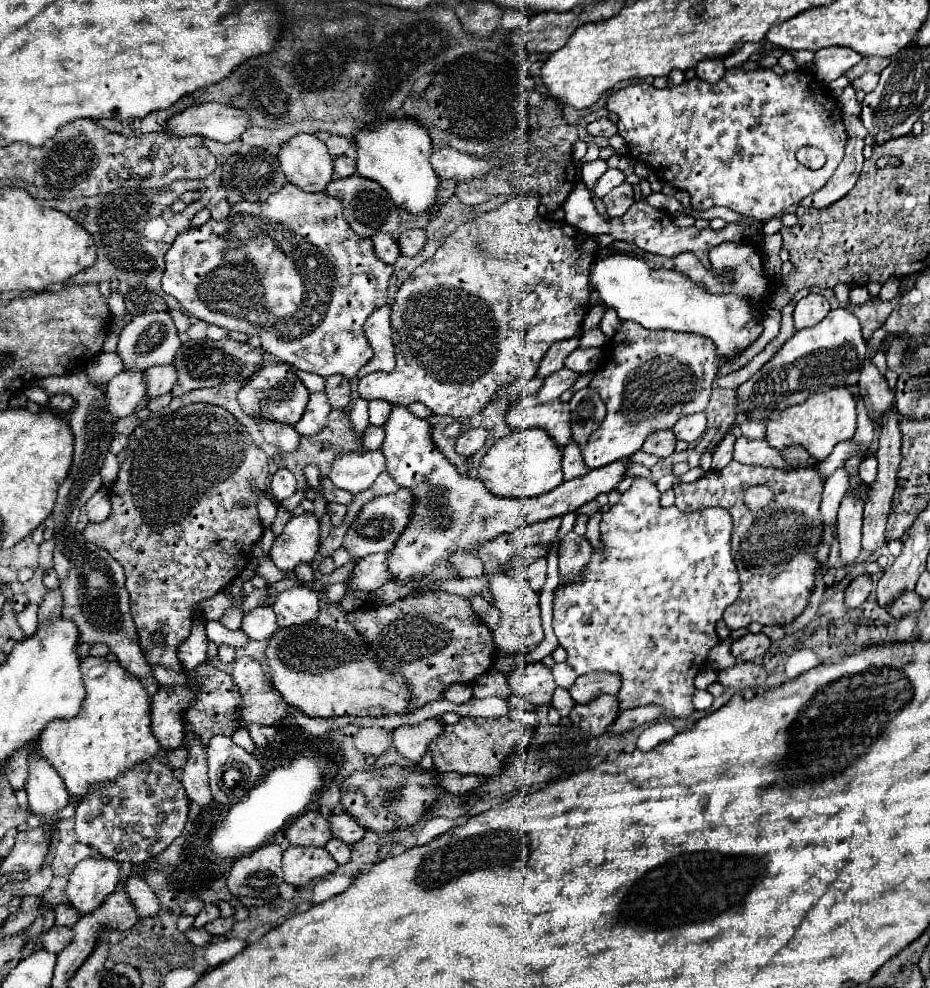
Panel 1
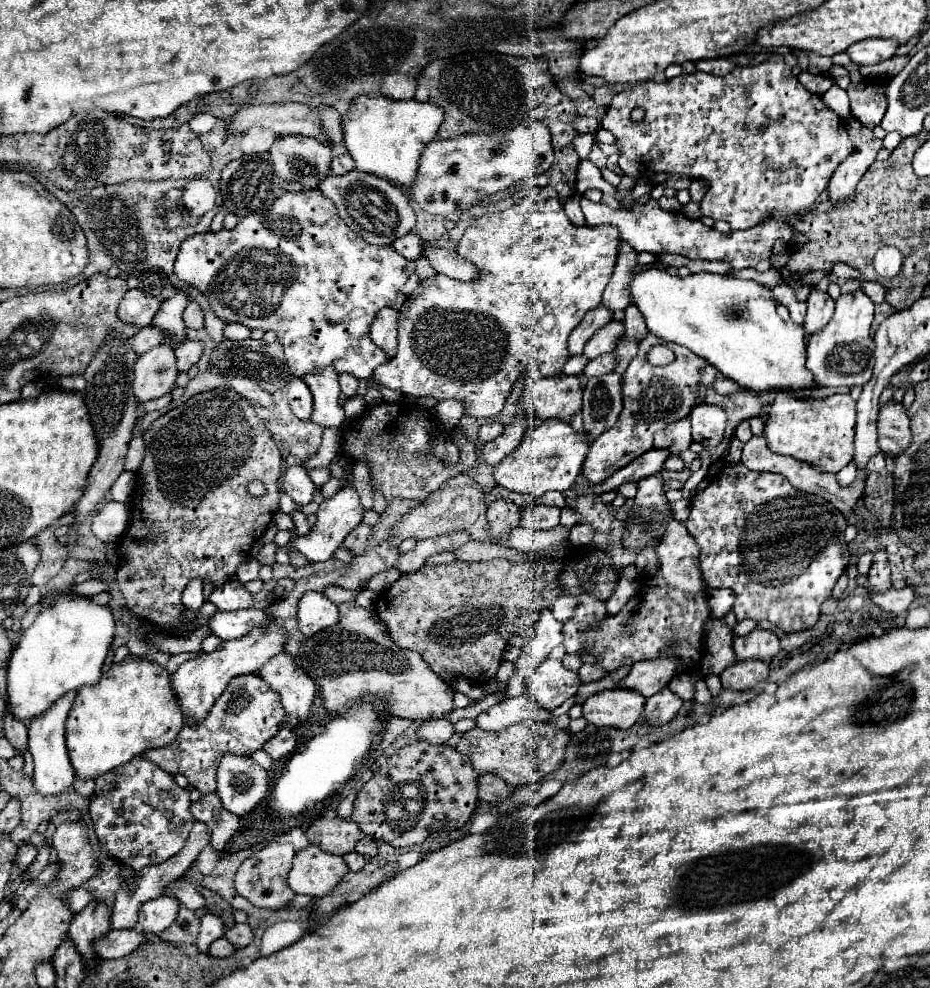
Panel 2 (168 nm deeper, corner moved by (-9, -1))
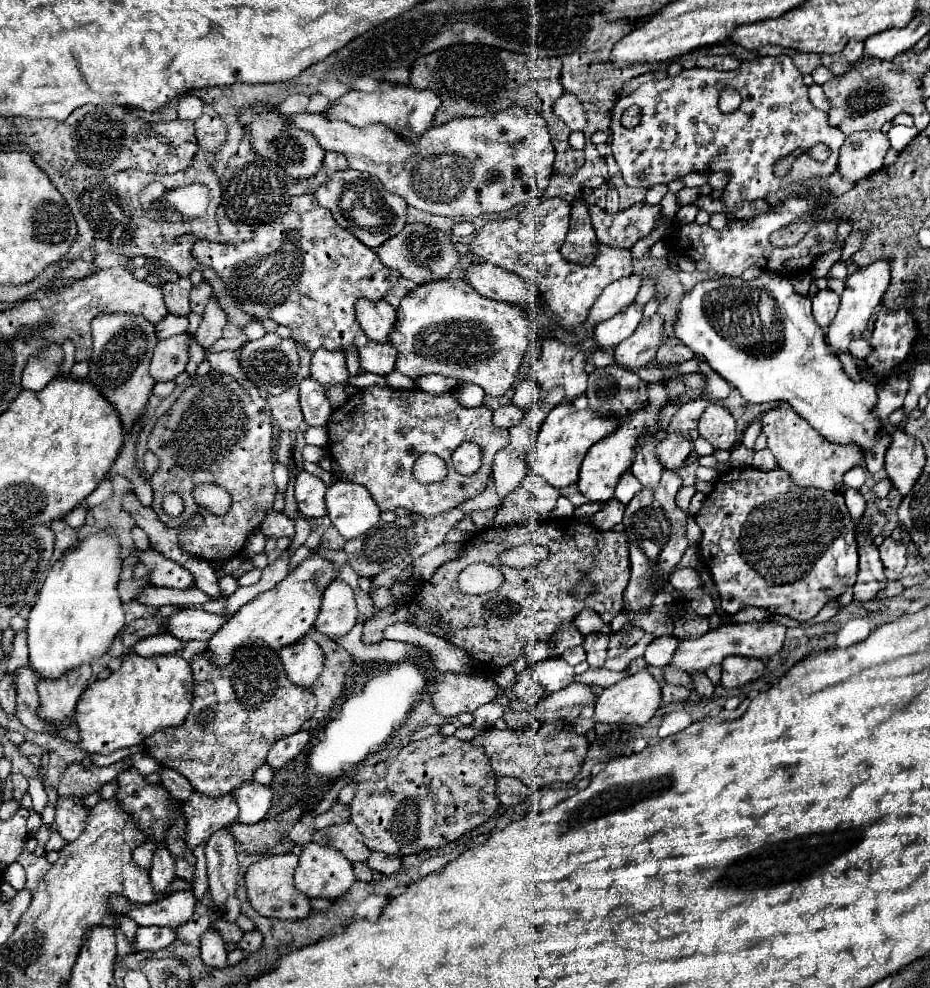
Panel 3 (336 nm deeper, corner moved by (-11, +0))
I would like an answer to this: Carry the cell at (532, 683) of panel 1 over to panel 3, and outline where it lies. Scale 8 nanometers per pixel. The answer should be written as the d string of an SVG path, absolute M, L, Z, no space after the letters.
M561 656L547 658L537 664L539 682L545 690L545 694L559 692L561 688L567 688L573 682L573 666L569 666Z

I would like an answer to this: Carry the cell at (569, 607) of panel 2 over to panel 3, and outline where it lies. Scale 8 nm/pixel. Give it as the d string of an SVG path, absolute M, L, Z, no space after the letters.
M581 610L581 612L573 618L573 624L577 626L577 630L579 630L583 636L587 636L589 632L595 632L595 630L597 630L597 632L611 632L609 624L601 622L599 614L593 612L593 610Z

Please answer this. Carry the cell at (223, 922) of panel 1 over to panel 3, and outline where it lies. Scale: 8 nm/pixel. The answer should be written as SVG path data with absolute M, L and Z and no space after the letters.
M251 930L251 932L245 932L243 934L243 938L237 942L237 946L241 950L245 950L245 952L255 952L261 946L261 942L263 942L261 934L257 930Z

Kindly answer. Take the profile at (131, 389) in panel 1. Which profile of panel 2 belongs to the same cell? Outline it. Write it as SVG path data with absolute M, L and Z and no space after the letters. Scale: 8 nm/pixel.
M155 347L143 353L143 357L135 363L133 393L141 403L163 397L173 389L177 375L179 371L175 365L173 347Z

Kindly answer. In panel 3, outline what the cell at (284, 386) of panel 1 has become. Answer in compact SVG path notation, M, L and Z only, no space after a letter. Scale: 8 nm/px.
M313 378L301 380L299 400L301 400L301 410L305 416L305 422L309 426L325 426L329 422L333 408L327 400L325 388L321 388L319 382L315 382Z

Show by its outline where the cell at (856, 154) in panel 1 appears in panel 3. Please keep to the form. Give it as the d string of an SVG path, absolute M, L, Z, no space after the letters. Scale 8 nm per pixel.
M853 132L847 136L841 156L839 156L839 174L847 182L857 182L865 176L871 176L883 166L883 156L889 150L887 134L883 132Z

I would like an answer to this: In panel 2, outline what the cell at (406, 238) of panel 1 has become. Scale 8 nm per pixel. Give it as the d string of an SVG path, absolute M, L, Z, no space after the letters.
M425 249L425 257L431 261L431 265L437 269L437 273L443 273L451 279L459 279L459 281L475 281L479 277L479 271L473 263L465 261L461 255L457 255L455 251L447 251L447 249Z

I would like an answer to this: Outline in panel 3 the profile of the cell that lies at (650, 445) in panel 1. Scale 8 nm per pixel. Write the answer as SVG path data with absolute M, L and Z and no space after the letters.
M699 398L699 400L693 400L693 402L687 402L683 404L675 416L671 418L669 426L667 426L667 434L679 434L679 436L687 436L691 430L697 428L697 420L699 416L703 414L703 410L709 406L707 400Z

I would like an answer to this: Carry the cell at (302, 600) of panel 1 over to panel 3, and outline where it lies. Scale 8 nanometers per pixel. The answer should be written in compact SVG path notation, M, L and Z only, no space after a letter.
M333 580L321 598L321 610L315 620L315 630L327 638L345 636L357 622L357 606L353 598L353 590Z

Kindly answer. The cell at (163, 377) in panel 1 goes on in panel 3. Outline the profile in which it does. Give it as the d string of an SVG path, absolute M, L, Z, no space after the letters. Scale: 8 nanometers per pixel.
M215 298L209 300L207 308L205 308L205 314L203 314L203 320L201 320L201 326L195 334L195 340L201 348L209 348L215 340L221 338L223 334L223 326L227 324L227 316L223 314L223 310L217 306Z

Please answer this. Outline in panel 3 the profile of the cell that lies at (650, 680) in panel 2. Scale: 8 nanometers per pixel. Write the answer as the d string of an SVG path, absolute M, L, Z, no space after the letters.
M749 622L749 624L721 624L699 638L683 638L667 666L679 668L687 674L705 672L711 664L721 664L727 656L747 656L747 658L769 658L777 654L785 640L785 626L777 622Z

